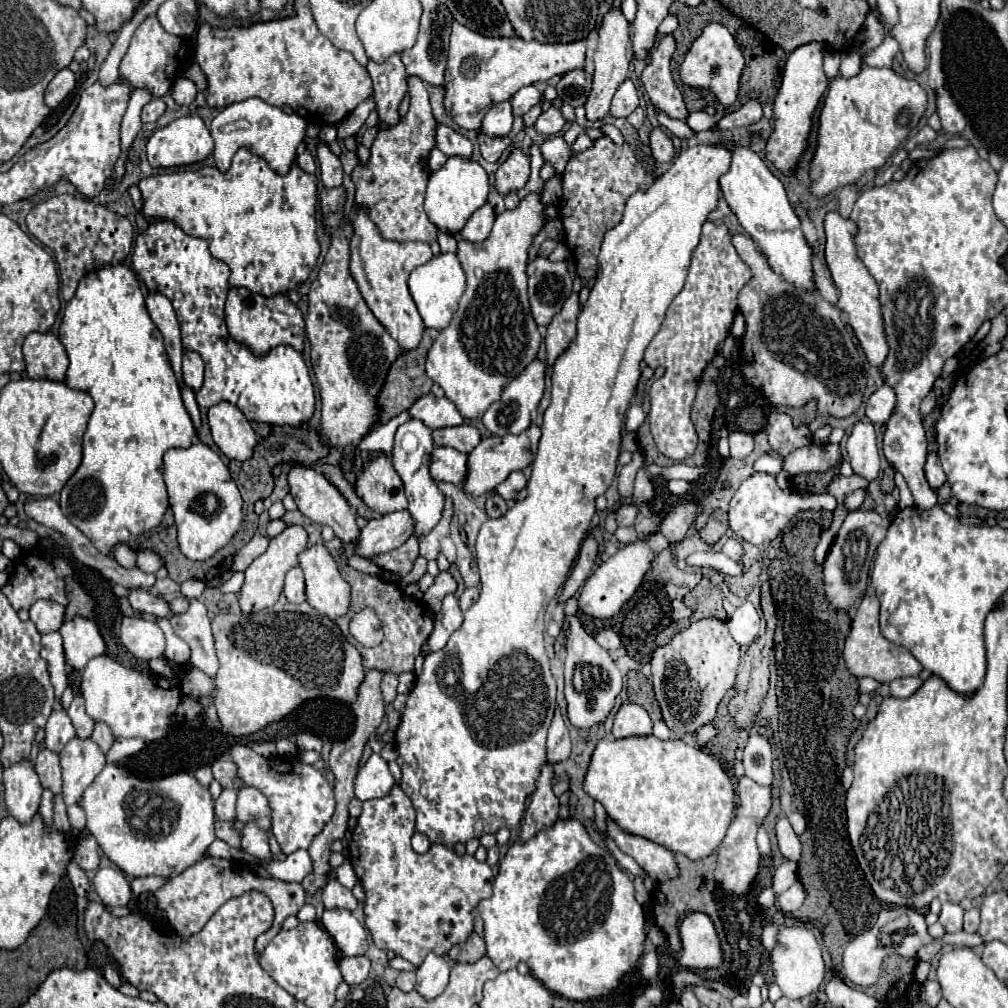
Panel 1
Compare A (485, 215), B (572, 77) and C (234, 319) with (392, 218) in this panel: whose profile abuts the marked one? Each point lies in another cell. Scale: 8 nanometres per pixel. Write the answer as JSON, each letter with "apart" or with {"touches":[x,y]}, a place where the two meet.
{"A":"apart","B":"apart","C":"apart"}

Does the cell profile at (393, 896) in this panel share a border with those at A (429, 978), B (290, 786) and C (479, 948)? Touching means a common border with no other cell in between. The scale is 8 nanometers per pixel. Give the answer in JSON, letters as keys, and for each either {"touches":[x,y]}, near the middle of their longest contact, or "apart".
{"A":{"touches":[434,953]},"B":"apart","C":{"touches":[464,939]}}

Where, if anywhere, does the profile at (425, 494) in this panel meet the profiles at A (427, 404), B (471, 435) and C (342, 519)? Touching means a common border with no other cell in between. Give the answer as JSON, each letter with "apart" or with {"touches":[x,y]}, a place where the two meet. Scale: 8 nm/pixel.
{"A":{"touches":[423,422]},"B":{"touches":[433,438]},"C":"apart"}

